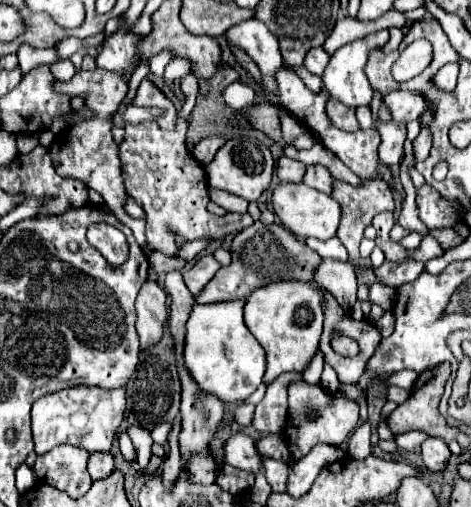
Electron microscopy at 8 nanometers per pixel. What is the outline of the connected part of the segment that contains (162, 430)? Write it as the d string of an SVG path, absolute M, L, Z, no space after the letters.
M162 422L162 424L156 424L154 430L152 430L152 440L156 444L166 444L168 442L168 432L170 432L172 424L170 422Z

